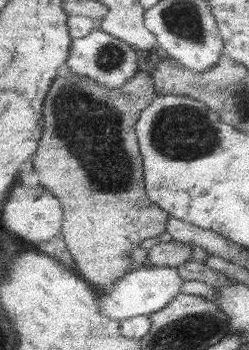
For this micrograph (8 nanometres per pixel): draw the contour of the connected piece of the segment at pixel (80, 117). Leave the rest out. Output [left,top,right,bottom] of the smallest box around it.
[35,69,170,293]

